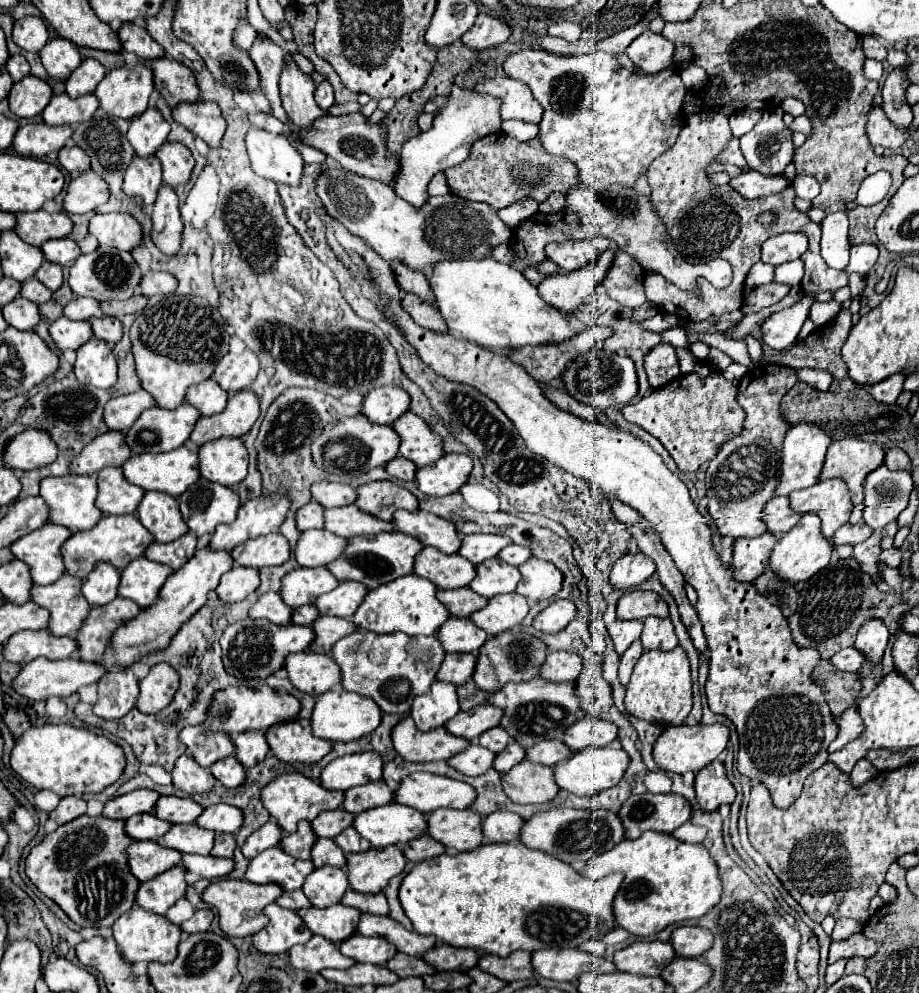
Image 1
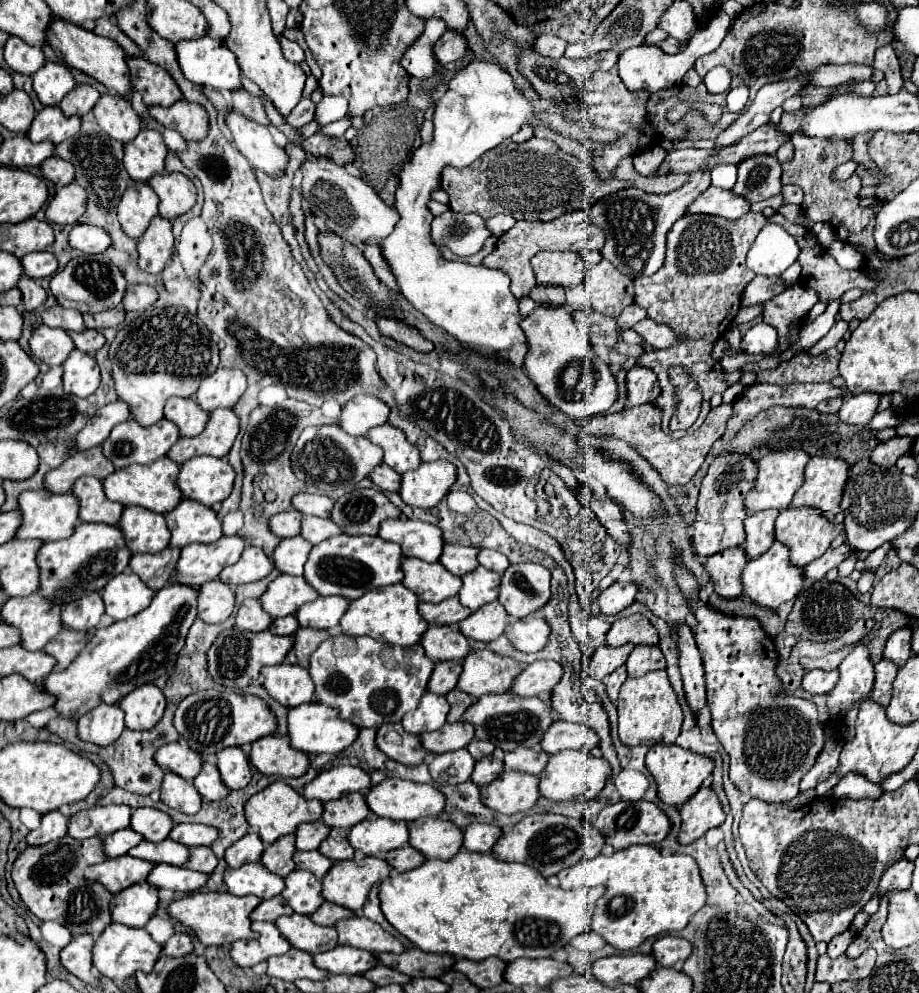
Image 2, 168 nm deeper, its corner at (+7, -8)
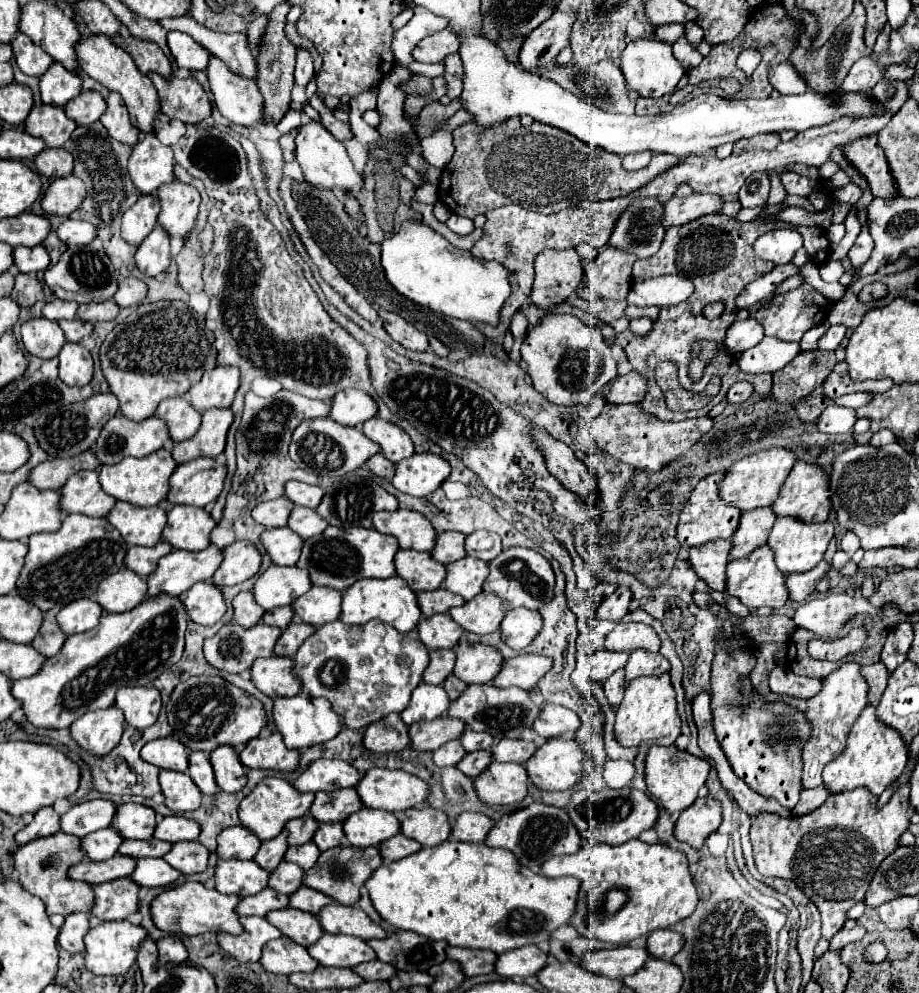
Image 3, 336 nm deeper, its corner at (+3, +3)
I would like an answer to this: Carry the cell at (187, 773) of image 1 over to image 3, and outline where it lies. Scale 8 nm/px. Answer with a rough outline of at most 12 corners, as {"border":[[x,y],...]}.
{"border":[[162,769],[164,805],[172,813],[200,807],[188,773]]}

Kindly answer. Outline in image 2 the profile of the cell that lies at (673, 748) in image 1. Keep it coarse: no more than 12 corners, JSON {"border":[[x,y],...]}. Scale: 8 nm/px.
{"border":[[654,744],[646,768],[664,804],[684,804],[714,770],[710,756]]}

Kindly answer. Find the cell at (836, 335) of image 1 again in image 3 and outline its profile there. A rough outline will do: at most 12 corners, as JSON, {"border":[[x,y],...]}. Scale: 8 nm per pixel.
{"border":[[834,351],[800,353],[774,373],[774,399],[794,405],[820,387]]}

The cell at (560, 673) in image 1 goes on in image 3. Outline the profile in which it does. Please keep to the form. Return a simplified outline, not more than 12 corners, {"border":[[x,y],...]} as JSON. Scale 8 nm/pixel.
{"border":[[542,655],[502,663],[492,685],[534,689],[552,667]]}

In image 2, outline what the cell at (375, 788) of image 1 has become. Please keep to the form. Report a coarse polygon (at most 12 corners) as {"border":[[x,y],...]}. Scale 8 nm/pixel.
{"border":[[364,794],[324,802],[322,820],[330,828],[350,828],[368,818]]}

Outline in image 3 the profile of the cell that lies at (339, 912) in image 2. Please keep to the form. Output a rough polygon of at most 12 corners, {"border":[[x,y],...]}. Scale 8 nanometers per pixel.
{"border":[[300,887],[288,905],[316,915],[332,899],[320,891]]}

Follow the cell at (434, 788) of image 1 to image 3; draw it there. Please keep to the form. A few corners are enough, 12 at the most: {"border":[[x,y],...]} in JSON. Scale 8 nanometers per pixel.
{"border":[[370,769],[356,785],[368,809],[420,805],[428,787],[398,769]]}

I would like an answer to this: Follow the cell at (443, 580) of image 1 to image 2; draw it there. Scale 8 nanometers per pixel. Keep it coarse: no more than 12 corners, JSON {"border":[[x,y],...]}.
{"border":[[404,558],[402,584],[422,602],[456,596],[462,578],[440,562]]}

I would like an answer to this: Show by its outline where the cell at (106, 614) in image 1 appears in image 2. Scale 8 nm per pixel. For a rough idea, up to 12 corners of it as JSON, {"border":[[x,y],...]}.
{"border":[[60,630],[44,650],[68,668],[90,632]]}

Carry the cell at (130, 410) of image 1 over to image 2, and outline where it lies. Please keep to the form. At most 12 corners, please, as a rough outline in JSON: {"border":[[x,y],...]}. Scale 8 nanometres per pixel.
{"border":[[120,400],[98,408],[76,434],[74,448],[100,446],[116,424],[130,420]]}

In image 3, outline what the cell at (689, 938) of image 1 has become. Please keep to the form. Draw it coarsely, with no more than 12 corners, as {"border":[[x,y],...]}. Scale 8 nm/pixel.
{"border":[[670,929],[648,935],[652,957],[670,961],[684,945],[682,935]]}

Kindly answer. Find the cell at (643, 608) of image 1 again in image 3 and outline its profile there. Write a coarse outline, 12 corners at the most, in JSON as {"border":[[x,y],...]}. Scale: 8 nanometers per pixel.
{"border":[[620,621],[604,649],[656,653],[660,639],[650,625]]}

